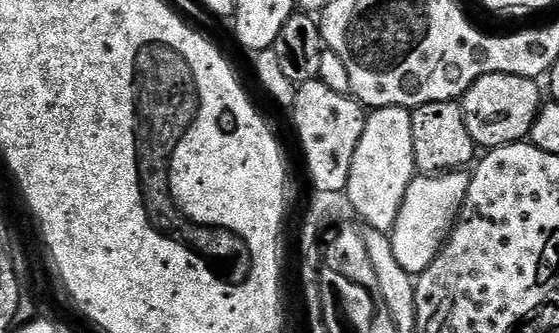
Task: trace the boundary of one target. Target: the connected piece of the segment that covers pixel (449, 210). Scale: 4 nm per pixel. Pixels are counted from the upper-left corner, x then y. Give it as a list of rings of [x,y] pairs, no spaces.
[[[467,171],[419,175],[411,182],[409,191],[405,191],[397,223],[389,234],[393,243],[393,255],[397,255],[397,263],[401,263],[407,273],[418,275],[425,272],[429,263],[433,263],[433,259],[443,250],[443,244],[450,237],[459,213],[463,210],[470,182],[471,173]]]

